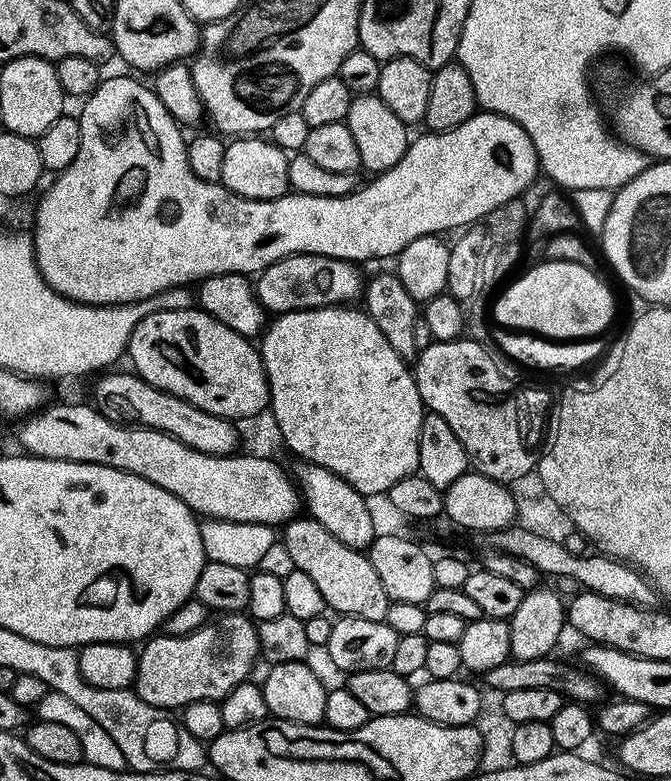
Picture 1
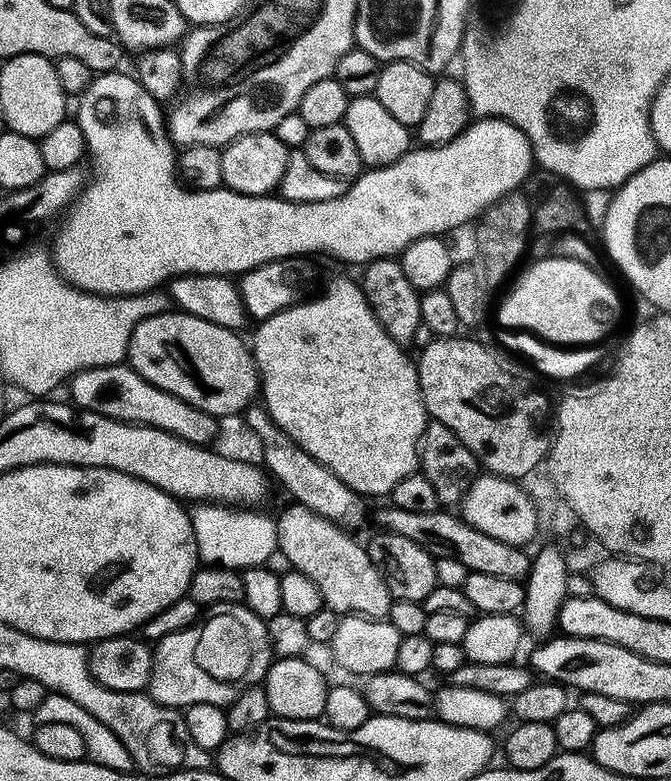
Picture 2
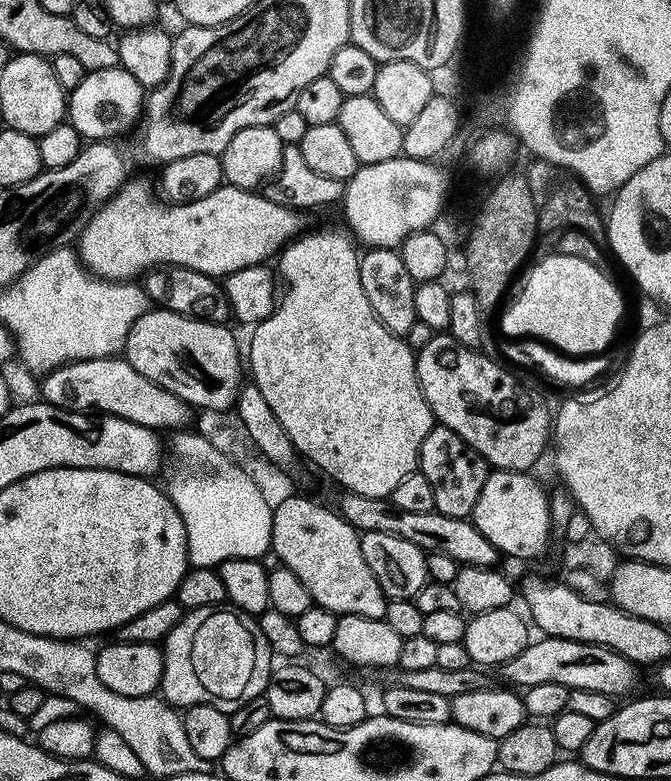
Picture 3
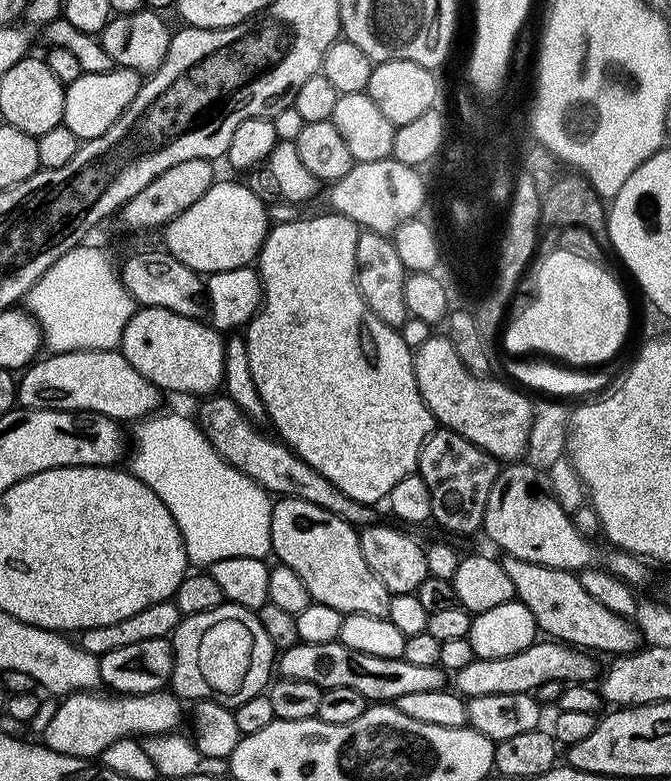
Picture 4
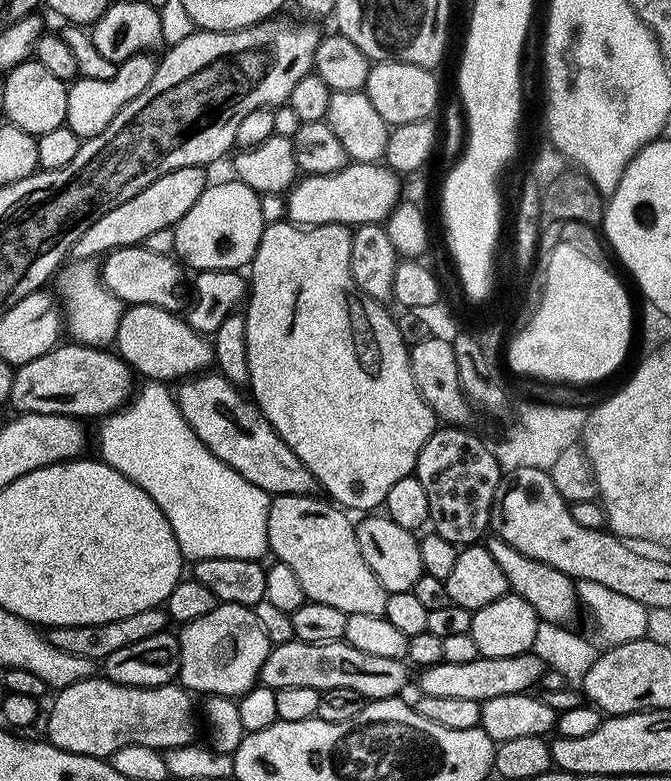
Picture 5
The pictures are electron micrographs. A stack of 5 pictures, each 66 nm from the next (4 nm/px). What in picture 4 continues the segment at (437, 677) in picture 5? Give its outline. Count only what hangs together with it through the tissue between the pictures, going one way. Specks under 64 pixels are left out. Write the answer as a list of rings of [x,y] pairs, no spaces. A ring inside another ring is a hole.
[[[544,640],[518,650],[507,658],[486,658],[470,662],[454,674],[454,688],[461,696],[471,698],[482,694],[535,693],[546,682],[592,682],[597,679],[597,657],[559,642]]]

